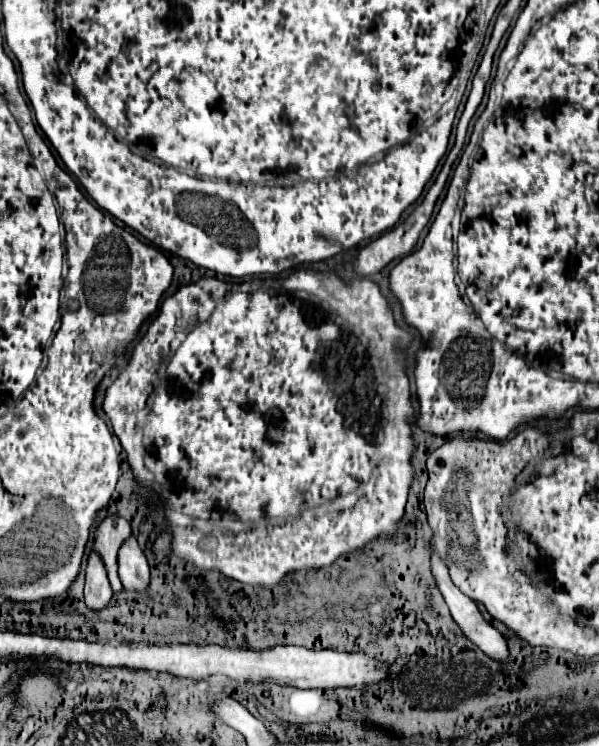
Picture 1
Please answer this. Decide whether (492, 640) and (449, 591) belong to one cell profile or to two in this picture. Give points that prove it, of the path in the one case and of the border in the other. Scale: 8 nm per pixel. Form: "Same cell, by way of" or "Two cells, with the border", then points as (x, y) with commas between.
Same cell, by way of (467, 617)

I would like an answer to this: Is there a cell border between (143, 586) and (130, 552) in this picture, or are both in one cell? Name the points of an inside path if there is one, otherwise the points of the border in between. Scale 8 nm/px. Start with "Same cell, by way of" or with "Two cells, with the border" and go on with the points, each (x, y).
Same cell, by way of (135, 582)

